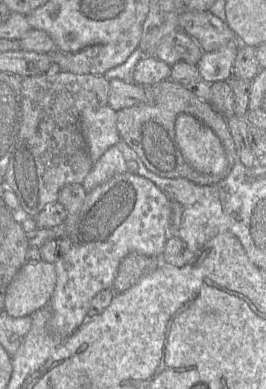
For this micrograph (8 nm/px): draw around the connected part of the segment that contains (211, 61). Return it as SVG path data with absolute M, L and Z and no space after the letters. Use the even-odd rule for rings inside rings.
M231 41L216 51L204 52L196 65L202 78L209 84L229 79L240 46L239 41Z

